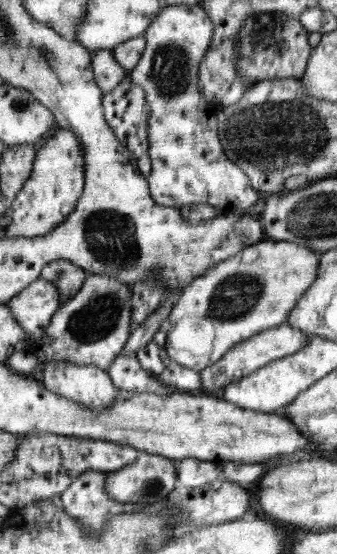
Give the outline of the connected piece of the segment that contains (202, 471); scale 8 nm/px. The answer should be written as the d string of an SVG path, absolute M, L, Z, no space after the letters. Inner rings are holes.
M184 458L176 462L179 479L191 488L197 488L212 483L222 476L222 466L217 462L201 461L198 458Z

